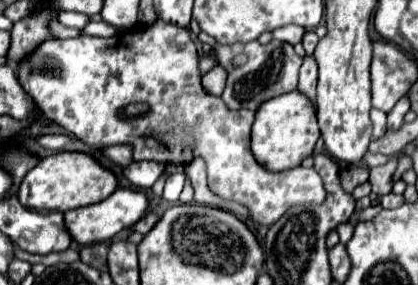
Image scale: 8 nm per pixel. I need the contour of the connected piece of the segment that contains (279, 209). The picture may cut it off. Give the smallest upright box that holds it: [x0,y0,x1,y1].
[18,17,324,227]

